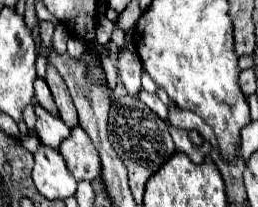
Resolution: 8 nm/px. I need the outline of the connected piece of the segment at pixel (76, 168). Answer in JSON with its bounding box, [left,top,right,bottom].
[59,125,101,181]

